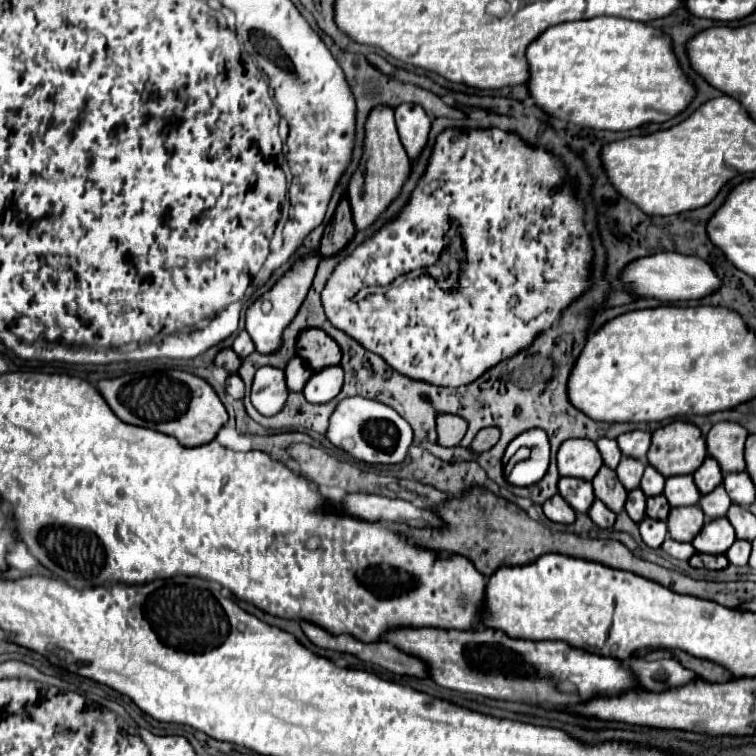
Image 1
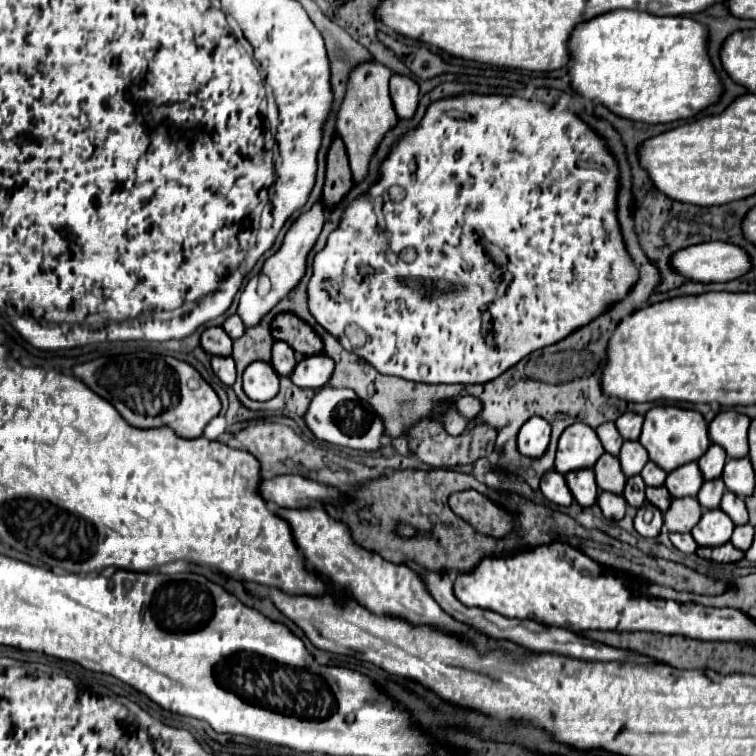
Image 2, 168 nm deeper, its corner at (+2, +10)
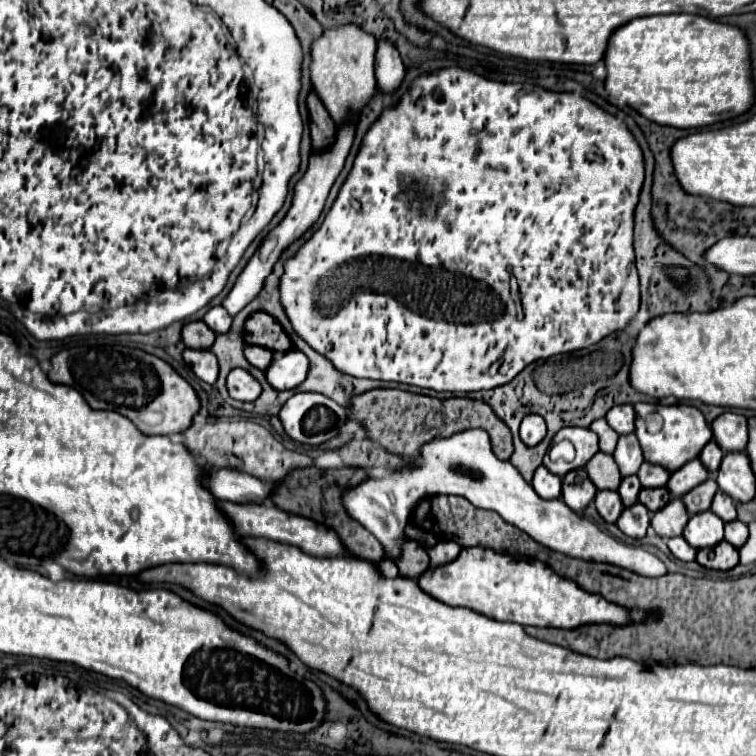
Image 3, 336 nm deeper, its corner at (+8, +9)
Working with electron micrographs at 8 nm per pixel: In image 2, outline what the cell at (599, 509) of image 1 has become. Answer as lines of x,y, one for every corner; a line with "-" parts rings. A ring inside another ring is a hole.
602,492
600,496
598,496
598,506
602,508
602,512
604,512
604,516
608,518
608,520
622,520
624,518
624,514
626,514
626,500
624,500
624,496
618,496
618,494
612,494
612,492

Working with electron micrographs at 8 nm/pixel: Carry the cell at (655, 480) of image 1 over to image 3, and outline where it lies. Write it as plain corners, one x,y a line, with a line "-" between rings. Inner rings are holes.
644,463
636,475
638,475
638,479
640,479
640,483
644,487
664,487
666,481
668,481
668,477
670,477
670,471
666,471
660,465

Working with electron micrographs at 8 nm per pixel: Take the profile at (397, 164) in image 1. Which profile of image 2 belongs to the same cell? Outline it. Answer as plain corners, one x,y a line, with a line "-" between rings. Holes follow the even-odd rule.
360,62
348,72
346,94
344,94
344,100
336,114
336,130
346,144
352,176
356,182
360,182
366,176
368,162
370,162
376,146
380,144
382,136
398,122
394,104
388,94
390,76
392,76
392,70
380,62
368,62
368,64

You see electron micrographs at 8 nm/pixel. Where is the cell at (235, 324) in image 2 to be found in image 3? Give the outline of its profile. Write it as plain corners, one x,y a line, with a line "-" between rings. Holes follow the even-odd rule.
212,307
206,315
204,315
204,323
210,325
212,331
216,333
226,333
232,325
232,317
226,313
224,307

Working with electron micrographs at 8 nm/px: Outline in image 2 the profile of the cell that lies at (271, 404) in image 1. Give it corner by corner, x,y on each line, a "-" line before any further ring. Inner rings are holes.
252,362
244,370
244,392
252,400
270,400
278,392
278,374
266,362

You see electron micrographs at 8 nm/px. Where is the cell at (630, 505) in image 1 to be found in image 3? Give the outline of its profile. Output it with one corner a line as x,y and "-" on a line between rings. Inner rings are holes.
630,475
630,477
622,479
622,483
620,483
620,487
618,487
618,493
620,493
620,497
622,497
624,507
630,507
630,505
634,505
634,503
638,501
640,489
642,489
642,485
640,485
640,481
638,481
636,475

